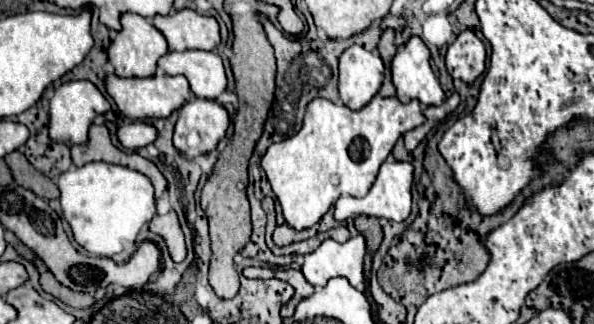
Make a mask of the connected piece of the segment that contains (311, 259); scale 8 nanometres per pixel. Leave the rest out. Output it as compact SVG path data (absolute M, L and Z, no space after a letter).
M357 234L347 242L325 240L317 250L305 254L305 264L301 272L307 282L313 286L325 286L329 278L343 276L351 286L363 288L363 256L365 256L365 238Z

